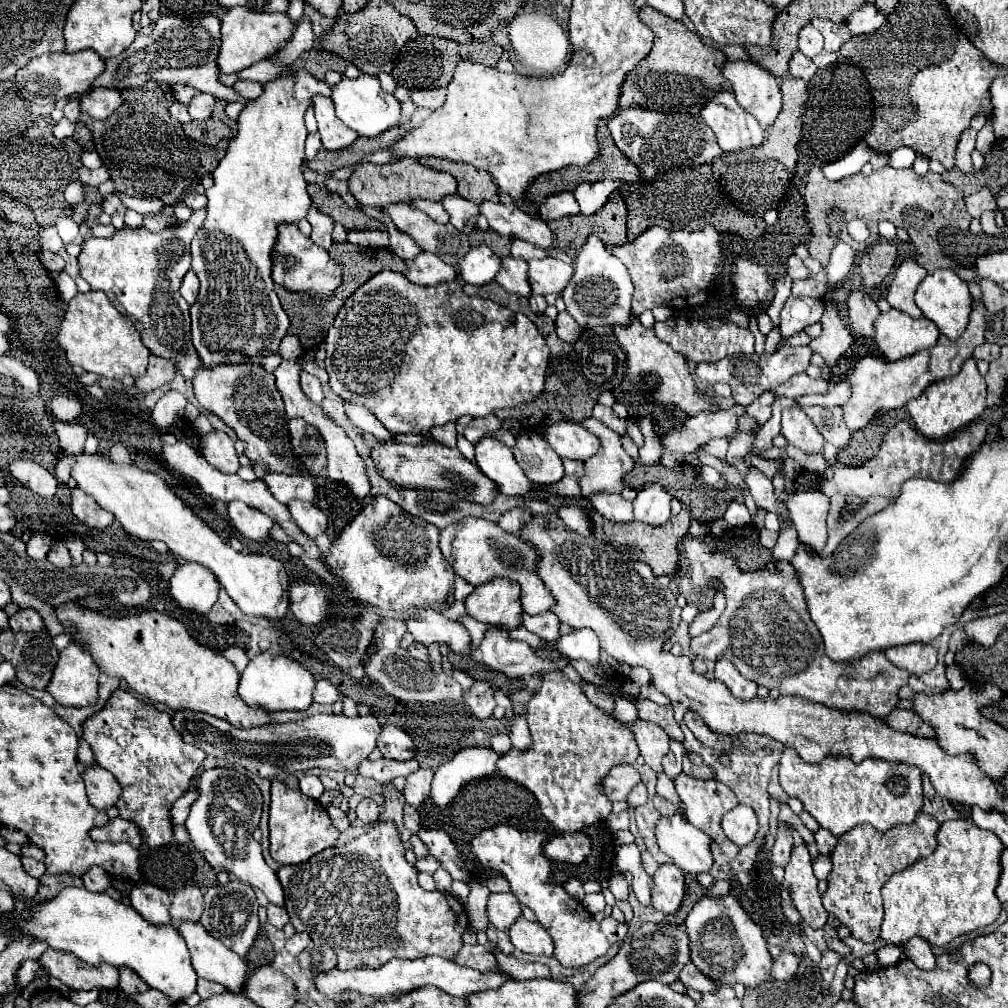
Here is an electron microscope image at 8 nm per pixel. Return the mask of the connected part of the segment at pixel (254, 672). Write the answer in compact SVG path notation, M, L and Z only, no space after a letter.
M262 652L250 660L246 670L242 672L238 694L240 698L250 704L258 706L266 712L278 712L278 710L306 710L312 704L312 690L316 680L312 674L300 666L296 660L286 656L272 656L268 652Z

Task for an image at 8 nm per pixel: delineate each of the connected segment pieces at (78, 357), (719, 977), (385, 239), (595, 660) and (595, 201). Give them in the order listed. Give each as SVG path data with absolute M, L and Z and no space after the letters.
M102 292L76 294L58 326L58 342L66 352L72 366L82 366L86 372L94 372L104 378L122 380L126 374L142 376L148 366L148 348L140 340L140 332L132 328L132 322L122 316Z
M728 894L720 900L704 896L700 902L694 904L684 924L690 938L692 964L722 988L734 988L738 982L746 988L758 988L760 984L772 980L770 970L774 958L768 952L762 930L756 922L750 920L750 916L742 910L734 896Z
M370 230L370 232L348 232L348 242L358 246L386 248L390 244L390 234L386 230Z
M572 630L556 640L556 648L574 660L586 660L592 666L600 664L600 644L592 630Z
M584 182L574 190L574 196L580 204L580 212L590 216L606 204L612 192L616 192L616 182Z

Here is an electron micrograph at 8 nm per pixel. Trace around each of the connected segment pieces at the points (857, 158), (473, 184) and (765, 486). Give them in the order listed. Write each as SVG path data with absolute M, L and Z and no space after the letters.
M858 142L844 156L822 166L822 172L828 180L842 180L846 176L858 174L862 170L862 166L870 160L870 156L872 156L872 148L868 148L868 144L864 144L864 142Z
M418 158L418 162L424 166L430 166L434 170L452 174L458 182L458 194L474 204L480 204L484 200L492 200L492 202L498 200L496 184L494 184L490 172L486 172L486 170L476 170L464 162L448 162L442 158Z
M748 468L748 474L746 474L746 486L754 498L754 502L760 506L760 508L766 508L770 512L778 512L782 516L788 516L788 510L784 508L782 504L782 512L780 512L780 506L776 504L776 498L774 498L774 492L772 492L772 482L764 476L764 472L760 472L758 468Z

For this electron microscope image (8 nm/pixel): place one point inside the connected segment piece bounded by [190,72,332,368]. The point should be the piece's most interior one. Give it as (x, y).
(237, 319)

